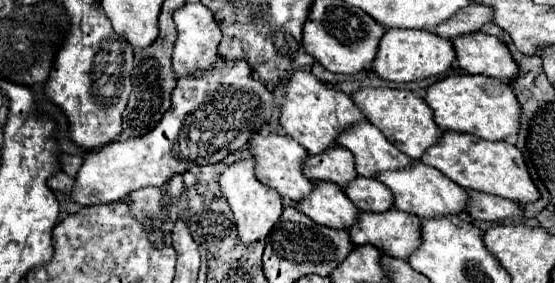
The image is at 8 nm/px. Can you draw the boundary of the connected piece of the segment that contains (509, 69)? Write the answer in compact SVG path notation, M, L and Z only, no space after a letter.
M485 32L465 34L453 40L459 68L467 74L481 74L501 78L503 82L515 80L519 64L511 56L509 48L495 36Z

